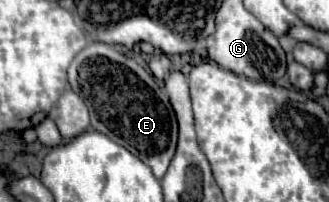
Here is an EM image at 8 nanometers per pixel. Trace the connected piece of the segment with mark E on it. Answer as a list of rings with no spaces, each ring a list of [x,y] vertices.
[[[90,42],[72,60],[68,68],[68,82],[72,90],[86,100],[92,128],[106,134],[126,150],[132,150],[132,154],[136,154],[142,162],[148,162],[152,174],[160,180],[176,152],[178,122],[168,94],[156,78],[114,46]]]

